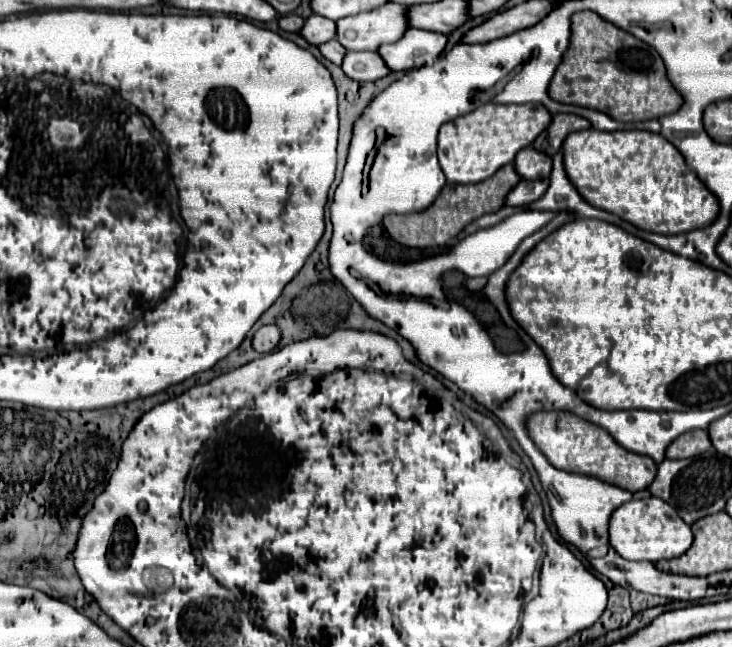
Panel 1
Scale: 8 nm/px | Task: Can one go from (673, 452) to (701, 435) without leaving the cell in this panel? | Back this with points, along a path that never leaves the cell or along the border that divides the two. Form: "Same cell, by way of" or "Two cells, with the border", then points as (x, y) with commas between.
Same cell, by way of (684, 443)

